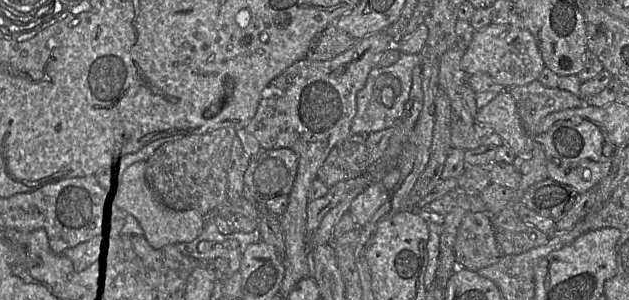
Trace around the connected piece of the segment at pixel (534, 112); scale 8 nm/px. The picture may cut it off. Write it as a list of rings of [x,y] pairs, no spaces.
[[[538,80],[527,85],[505,89],[513,96],[526,133],[537,134],[542,121],[551,113],[579,108],[585,100],[558,88],[548,88]]]

